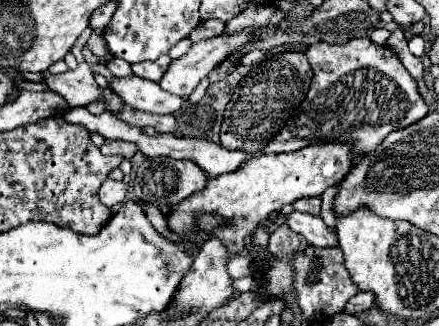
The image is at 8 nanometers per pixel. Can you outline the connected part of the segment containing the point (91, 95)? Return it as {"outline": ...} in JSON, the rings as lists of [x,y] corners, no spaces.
{"outline":[[[86,28],[84,34],[78,38],[78,42],[74,44],[72,52],[78,60],[78,68],[72,70],[72,72],[64,72],[64,74],[50,74],[48,70],[42,74],[42,82],[46,84],[48,90],[52,92],[58,92],[62,98],[66,98],[66,102],[70,102],[70,106],[86,106],[90,104],[92,100],[106,100],[108,102],[108,110],[110,112],[116,112],[120,110],[120,106],[124,102],[120,102],[120,98],[116,98],[110,90],[102,90],[94,84],[94,74],[90,72],[90,66],[84,62],[84,56],[82,56],[82,46],[88,42],[92,34],[91,28]]]}

